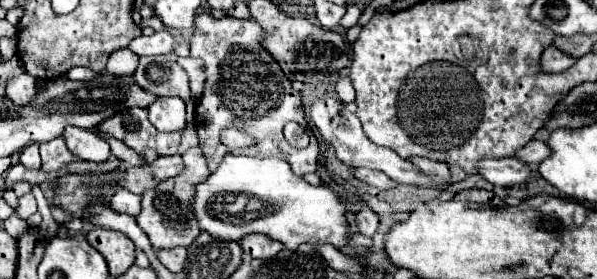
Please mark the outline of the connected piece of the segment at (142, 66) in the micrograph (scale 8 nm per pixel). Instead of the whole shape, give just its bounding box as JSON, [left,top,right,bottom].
[133,55,191,101]

